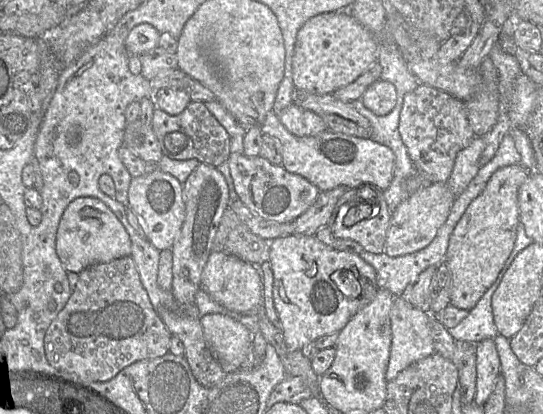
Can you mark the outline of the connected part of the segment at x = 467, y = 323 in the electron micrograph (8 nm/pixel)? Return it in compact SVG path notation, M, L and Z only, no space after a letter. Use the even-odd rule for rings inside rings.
M500 272L496 281L469 311L468 315L457 326L448 329L448 332L455 341L478 344L485 339L494 339L499 335L494 323L491 300L504 273L505 272Z

